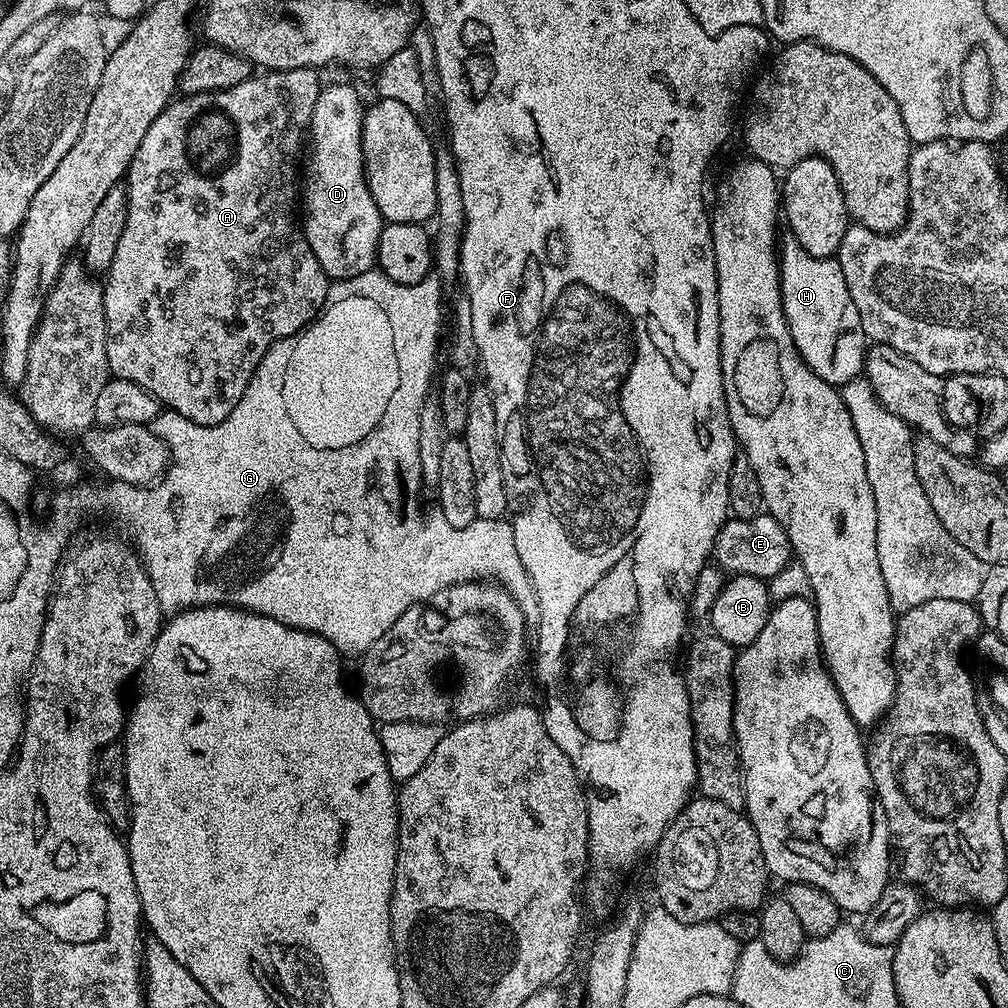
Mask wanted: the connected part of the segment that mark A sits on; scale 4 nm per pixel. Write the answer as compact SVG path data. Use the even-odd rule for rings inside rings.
M298 68L296 70L282 70L281 72L265 71L263 74L253 75L251 80L242 82L238 86L230 86L226 90L218 92L199 92L193 96L176 98L169 103L168 107L150 122L150 130L146 130L146 138L142 138L142 146L134 154L134 158L128 164L126 173L126 187L128 189L128 209L126 210L126 228L122 230L122 239L118 241L118 251L114 253L114 262L106 273L104 285L104 309L106 310L106 358L108 359L108 370L113 377L126 379L128 382L137 383L142 389L148 391L154 399L158 400L165 409L182 414L182 418L190 418L195 424L217 424L222 422L238 406L258 362L268 352L268 348L282 338L292 336L296 332L307 328L317 316L320 315L324 303L328 300L328 275L322 270L318 258L314 258L314 250L310 250L308 240L304 237L301 221L298 219L298 168L296 172L296 159L300 156L300 143L305 143L306 133L309 131L314 114L314 106L320 97L322 81L321 73L315 68Z

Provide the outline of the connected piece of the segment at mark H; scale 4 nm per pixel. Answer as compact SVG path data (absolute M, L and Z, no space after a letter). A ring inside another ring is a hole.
M794 239L785 240L785 244L783 241L779 245L778 259L782 310L790 338L806 366L814 370L818 378L828 384L843 386L864 371L866 337L854 298L850 298L850 290L846 290L842 266L833 257L814 258L806 254Z

